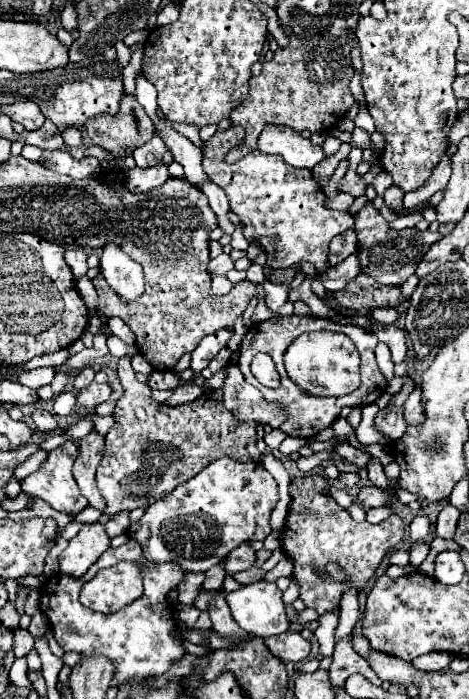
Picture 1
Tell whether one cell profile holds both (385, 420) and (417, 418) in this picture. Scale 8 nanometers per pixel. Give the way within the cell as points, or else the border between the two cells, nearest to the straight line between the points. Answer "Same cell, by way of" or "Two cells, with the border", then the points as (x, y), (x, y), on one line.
Two cells, with the border (408, 425), (406, 423), (406, 420), (403, 418), (403, 403), (411, 395), (411, 392), (414, 390), (415, 385)

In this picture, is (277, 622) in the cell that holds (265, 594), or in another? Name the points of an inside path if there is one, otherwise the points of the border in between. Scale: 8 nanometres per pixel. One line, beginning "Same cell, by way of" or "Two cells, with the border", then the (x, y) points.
Same cell, by way of (273, 608)

